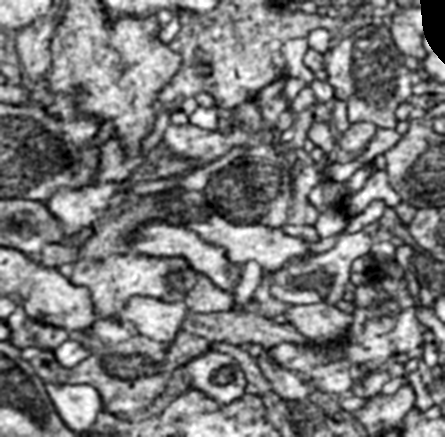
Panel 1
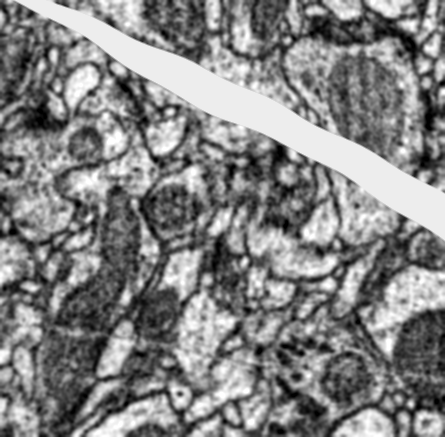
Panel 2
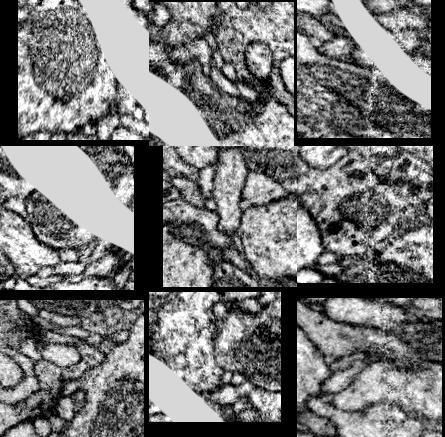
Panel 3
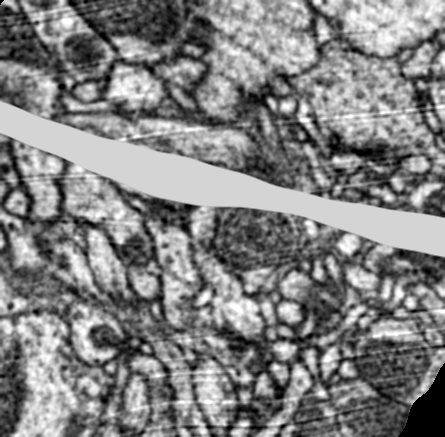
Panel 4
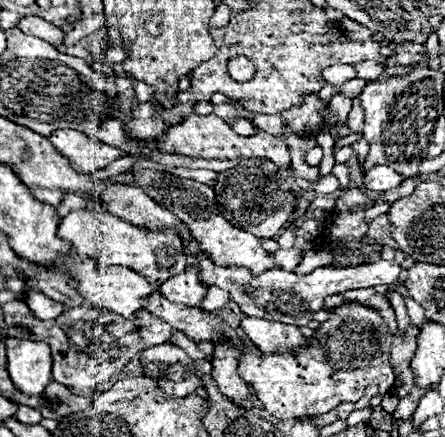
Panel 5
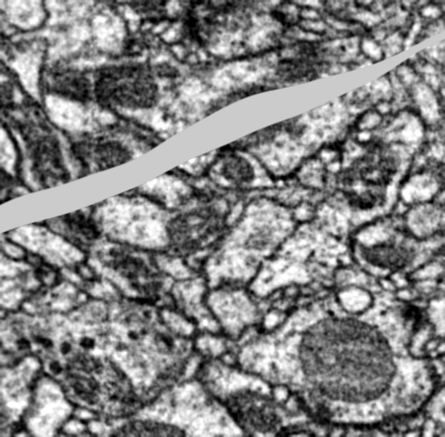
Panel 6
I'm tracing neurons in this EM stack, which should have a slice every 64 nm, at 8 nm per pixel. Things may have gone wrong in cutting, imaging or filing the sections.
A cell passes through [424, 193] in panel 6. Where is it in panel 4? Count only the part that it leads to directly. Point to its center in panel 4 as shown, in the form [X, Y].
[357, 278]

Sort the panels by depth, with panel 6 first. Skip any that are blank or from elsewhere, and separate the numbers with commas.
6, 2, 3, 5, 1, 4

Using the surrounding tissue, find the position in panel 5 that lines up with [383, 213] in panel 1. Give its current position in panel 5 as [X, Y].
[382, 259]

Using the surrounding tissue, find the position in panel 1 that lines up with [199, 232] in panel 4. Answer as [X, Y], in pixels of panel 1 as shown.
[204, 225]

